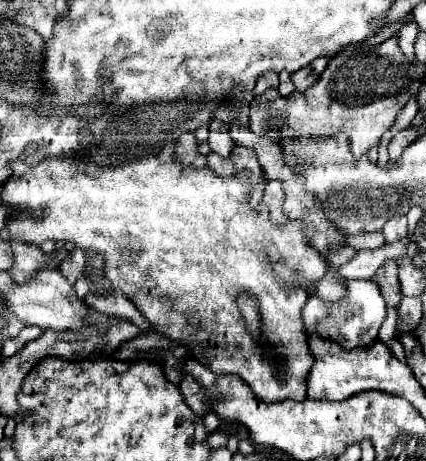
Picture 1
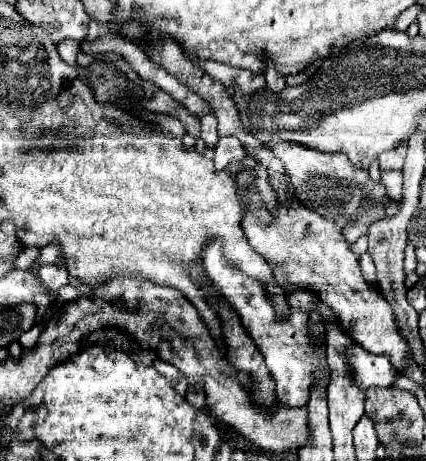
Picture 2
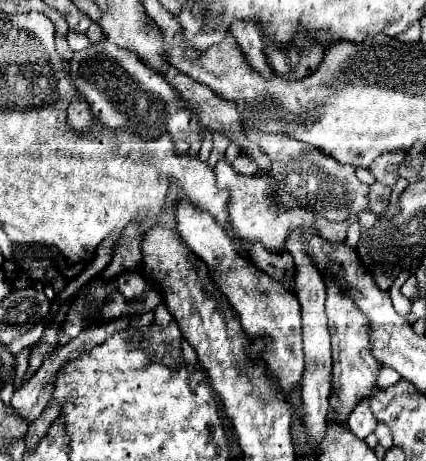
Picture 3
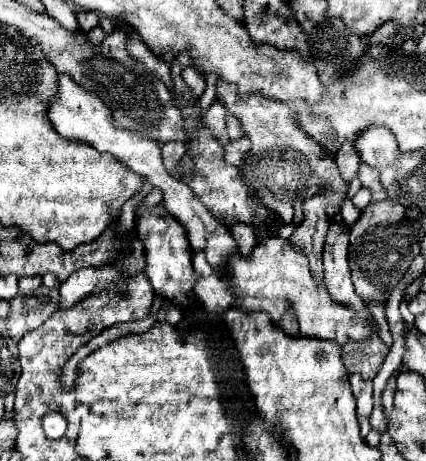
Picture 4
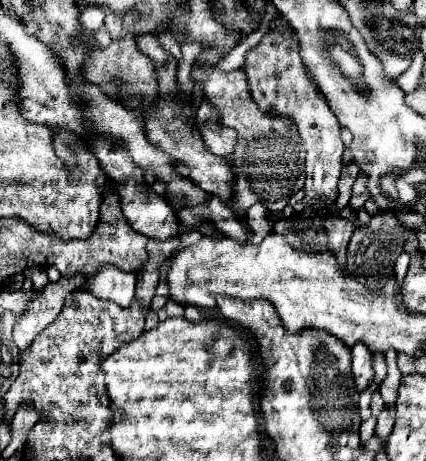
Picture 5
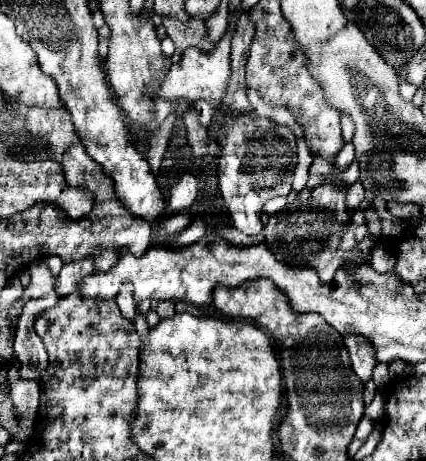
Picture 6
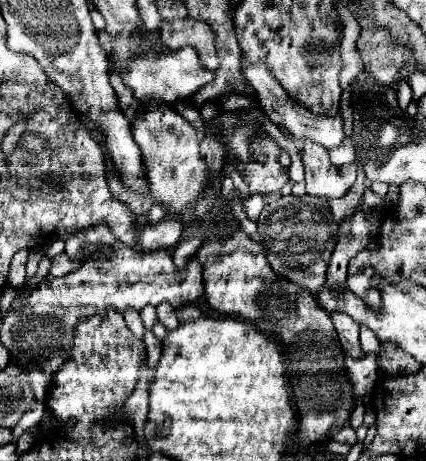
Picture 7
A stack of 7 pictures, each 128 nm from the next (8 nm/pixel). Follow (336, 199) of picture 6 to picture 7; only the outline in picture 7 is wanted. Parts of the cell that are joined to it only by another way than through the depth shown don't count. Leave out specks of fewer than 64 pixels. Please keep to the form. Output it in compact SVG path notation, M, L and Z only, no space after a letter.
M308 144L302 150L302 164L306 168L306 192L310 196L340 198L356 180L356 168L346 168L340 176L336 168L332 168L328 150L322 146Z

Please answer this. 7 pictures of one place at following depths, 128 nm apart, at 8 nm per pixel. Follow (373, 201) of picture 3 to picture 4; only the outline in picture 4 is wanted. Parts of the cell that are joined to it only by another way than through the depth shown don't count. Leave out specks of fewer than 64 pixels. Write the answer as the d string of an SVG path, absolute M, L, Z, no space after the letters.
M361 188L351 200L353 204L362 211L371 203L371 192L366 188Z

